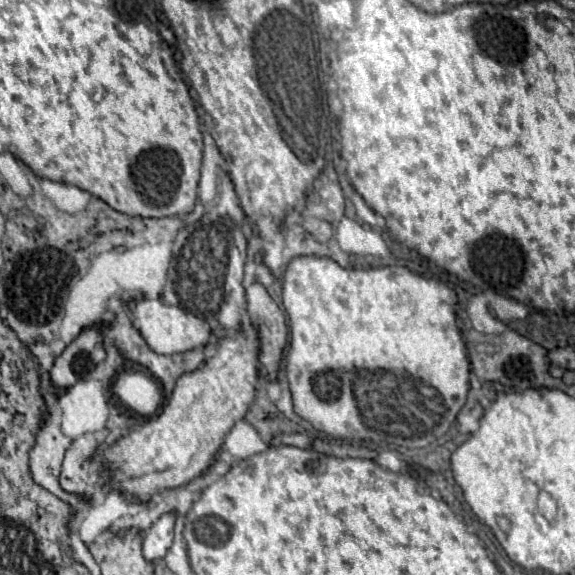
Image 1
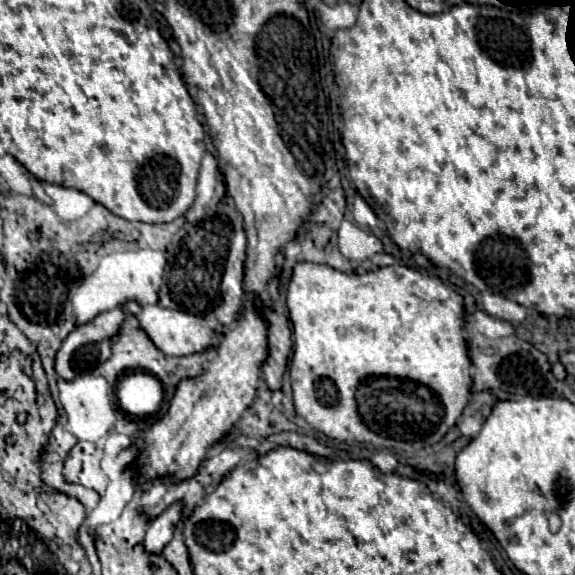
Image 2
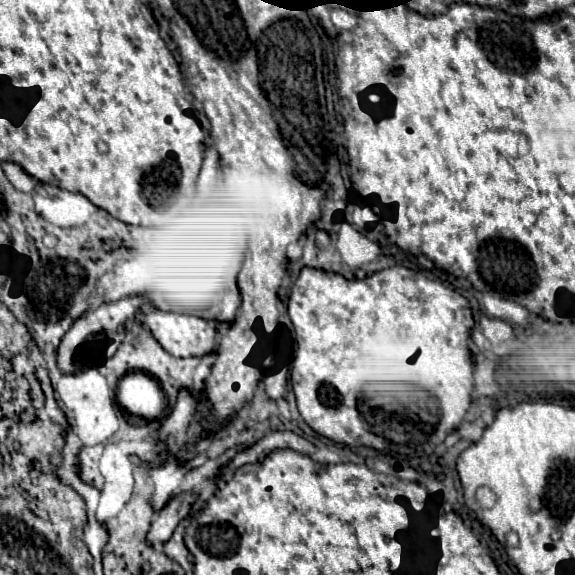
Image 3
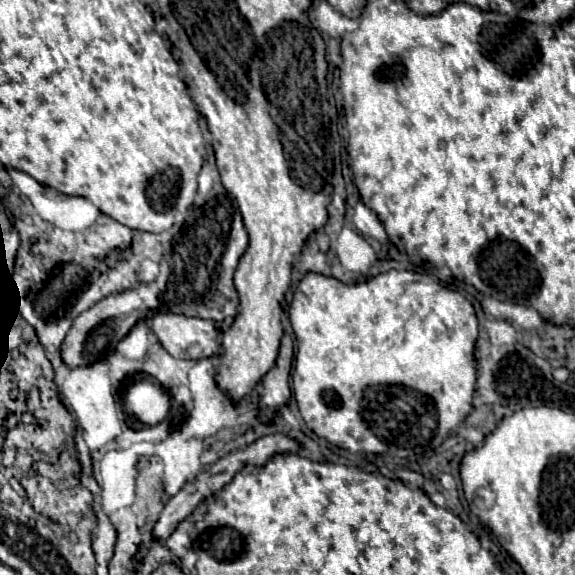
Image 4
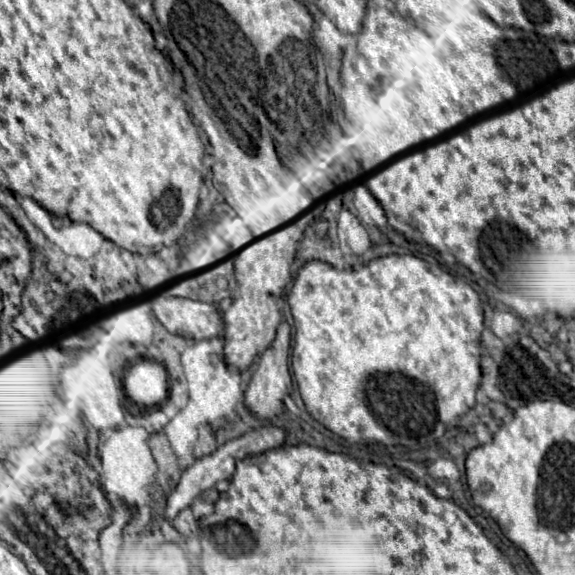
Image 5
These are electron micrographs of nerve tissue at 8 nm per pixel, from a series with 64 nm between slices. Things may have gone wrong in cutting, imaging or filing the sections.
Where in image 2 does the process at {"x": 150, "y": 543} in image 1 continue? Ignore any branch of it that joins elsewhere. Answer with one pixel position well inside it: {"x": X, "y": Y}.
{"x": 159, "y": 534}

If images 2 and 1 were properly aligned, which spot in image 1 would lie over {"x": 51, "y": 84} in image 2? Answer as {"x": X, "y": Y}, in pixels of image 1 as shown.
{"x": 51, "y": 84}

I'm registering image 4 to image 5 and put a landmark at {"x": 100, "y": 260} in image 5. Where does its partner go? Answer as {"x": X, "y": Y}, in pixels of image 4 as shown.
{"x": 97, "y": 237}

